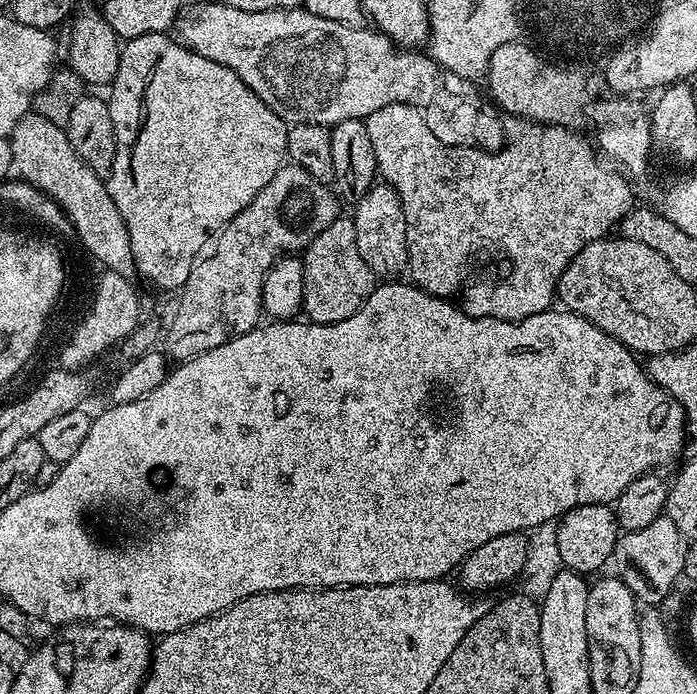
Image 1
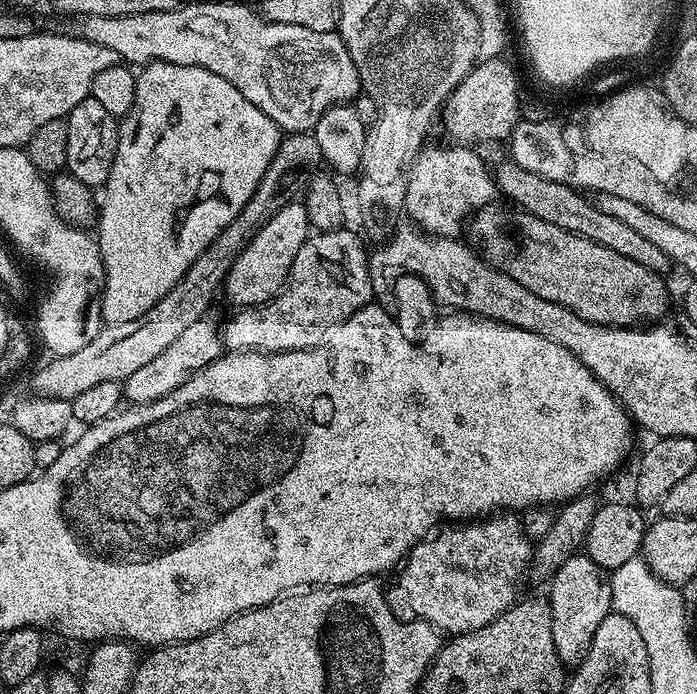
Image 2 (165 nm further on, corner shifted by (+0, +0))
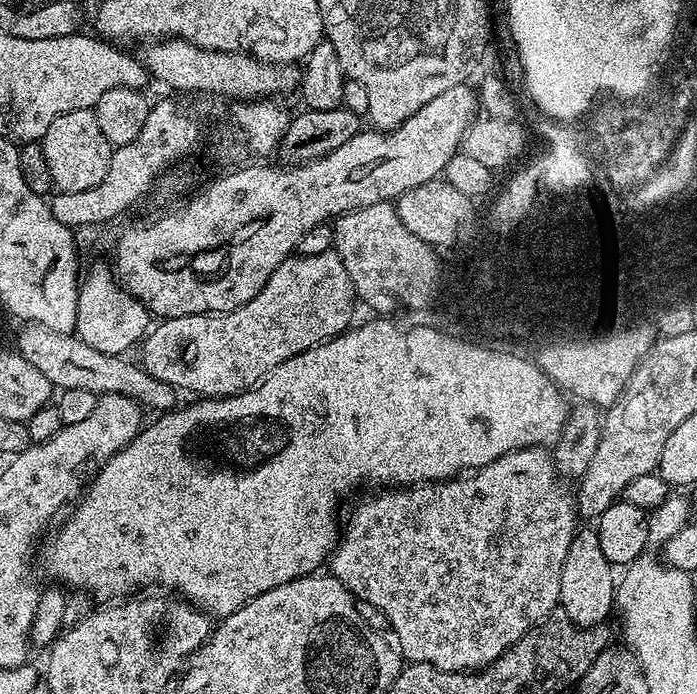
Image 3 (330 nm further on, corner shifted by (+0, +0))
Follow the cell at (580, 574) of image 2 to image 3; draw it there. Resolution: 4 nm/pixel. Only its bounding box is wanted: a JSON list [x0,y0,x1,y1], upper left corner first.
[559,530,617,628]

